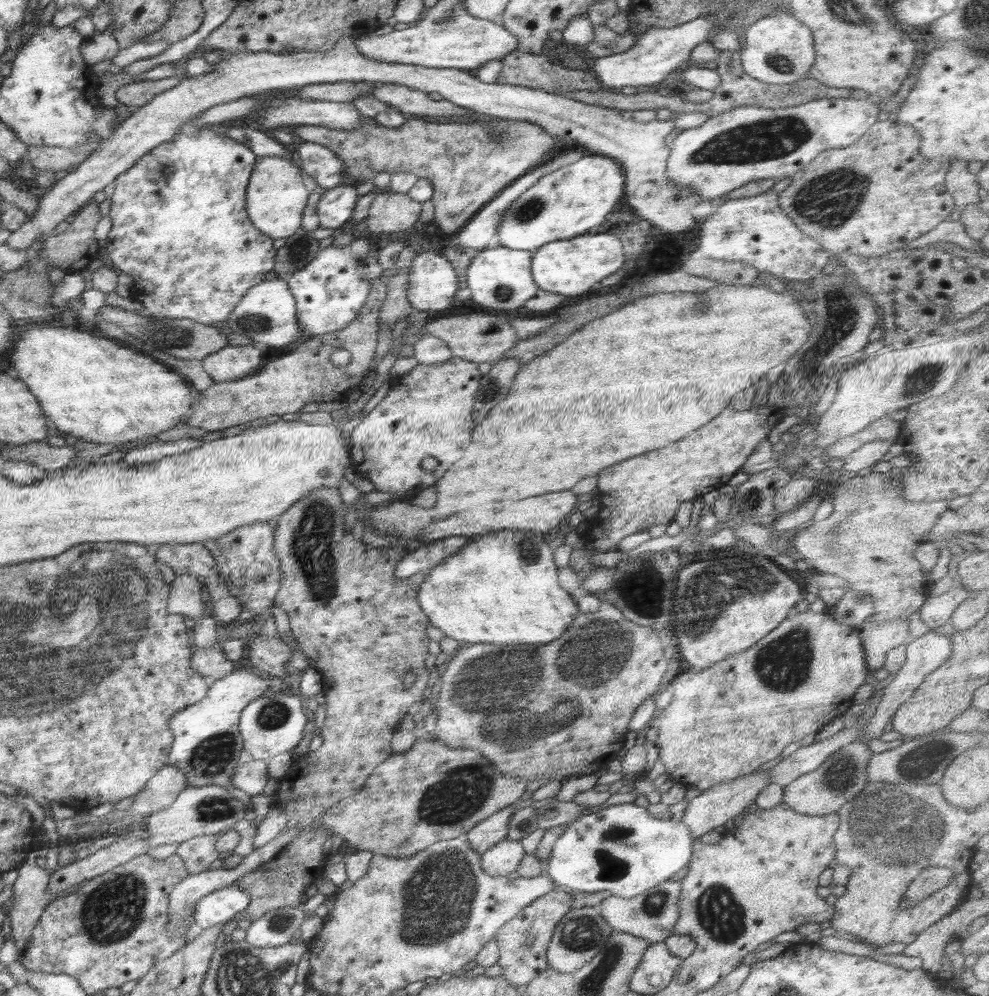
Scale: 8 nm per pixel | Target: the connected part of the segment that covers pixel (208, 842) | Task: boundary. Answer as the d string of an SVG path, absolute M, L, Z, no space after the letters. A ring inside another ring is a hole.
M203 835L180 843L176 854L182 858L188 875L198 874L208 870L214 860L219 858L216 851L216 840L219 835Z

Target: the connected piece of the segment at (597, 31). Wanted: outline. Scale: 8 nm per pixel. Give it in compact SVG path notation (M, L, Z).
M604 24L594 26L594 40L584 44L586 50L594 58L612 56L630 50L638 42L638 35L628 31L619 33L612 31Z

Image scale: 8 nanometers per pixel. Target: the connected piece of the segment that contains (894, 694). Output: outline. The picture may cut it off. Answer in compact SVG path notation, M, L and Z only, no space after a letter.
M932 630L932 632L920 636L918 639L910 639L910 642L905 644L904 655L906 656L906 664L903 664L902 668L896 673L896 677L892 678L892 682L884 690L882 701L878 703L874 716L872 716L872 719L869 719L866 729L869 737L867 741L879 738L881 734L884 734L884 727L892 720L898 708L913 696L917 686L922 683L924 677L930 672L934 672L938 666L942 666L950 658L950 654L952 654L952 636L950 634L940 634L936 630Z

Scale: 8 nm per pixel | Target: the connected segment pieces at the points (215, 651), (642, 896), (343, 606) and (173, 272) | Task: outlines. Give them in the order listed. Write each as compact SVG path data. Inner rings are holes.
M241 612L234 621L219 625L216 643L212 647L196 648L190 658L190 667L204 676L204 678L208 678L210 682L221 680L230 674L235 669L234 661L228 659L226 653L223 651L223 645L229 642L230 631L253 618L254 616L243 616L243 612Z
M668 879L648 890L638 893L638 895L632 898L610 896L610 898L606 898L606 900L602 900L598 904L600 912L613 930L638 935L638 937L648 939L651 944L665 941L673 934L672 929L676 919L678 919L676 901L678 901L680 889L682 889L680 882L680 880L672 881Z
M318 488L314 491L310 491L310 494L306 494L304 498L300 498L298 502L294 502L288 512L284 512L282 516L279 516L276 521L276 530L274 530L274 545L273 550L275 551L276 557L279 561L281 578L279 583L279 590L276 594L275 603L282 608L282 611L287 615L291 632L298 641L300 649L309 657L309 666L314 667L314 670L318 670L318 674L322 675L321 686L322 693L326 698L326 717L323 726L321 726L322 733L320 734L323 738L323 743L318 750L314 752L306 752L294 756L286 775L280 779L280 782L272 796L272 804L270 809L280 809L286 812L288 822L283 832L287 832L289 828L299 826L301 832L308 832L312 828L312 824L315 824L322 814L326 814L332 806L338 804L340 800L354 796L364 785L366 778L372 774L370 770L374 770L380 764L380 762L386 760L394 752L390 740L394 732L397 731L398 725L402 720L402 717L406 716L410 710L410 706L416 702L423 701L424 690L428 687L429 671L424 664L426 656L428 656L428 644L431 642L426 633L426 627L429 624L429 619L426 614L421 610L420 603L418 603L417 597L421 585L426 581L428 573L419 573L410 578L395 578L395 571L397 565L400 563L402 558L410 555L410 548L400 548L400 550L390 550L373 548L372 546L365 546L361 542L361 539L354 538L352 532L346 530L346 520L344 516L348 514L347 505L342 502L338 488Z
M186 127L175 136L173 141L164 142L150 153L144 154L128 171L114 179L114 186L116 187L112 194L112 206L110 206L109 215L112 219L112 228L108 233L105 248L108 256L112 259L114 268L132 276L134 280L132 288L140 294L138 300L140 300L141 310L155 318L183 318L200 324L211 325L214 322L226 320L246 292L265 280L266 274L274 268L277 250L272 245L273 239L268 238L252 224L246 216L246 208L244 208L246 206L246 189L257 158L248 146L224 136L220 127L206 127L204 130Z

